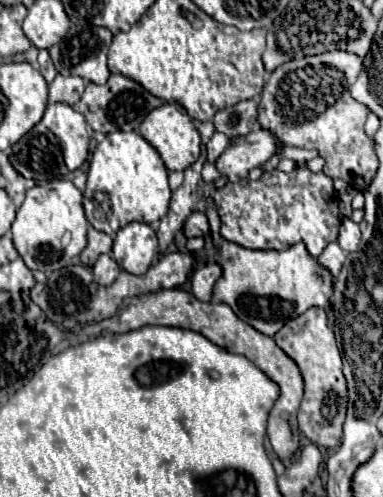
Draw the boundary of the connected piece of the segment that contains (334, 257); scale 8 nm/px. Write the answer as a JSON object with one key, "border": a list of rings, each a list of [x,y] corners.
{"border":[[[331,242],[315,260],[317,264],[321,264],[321,268],[325,268],[333,276],[333,282],[335,282],[337,276],[341,274],[341,264],[345,262],[345,258],[347,258],[347,252],[343,252],[337,242]]]}

